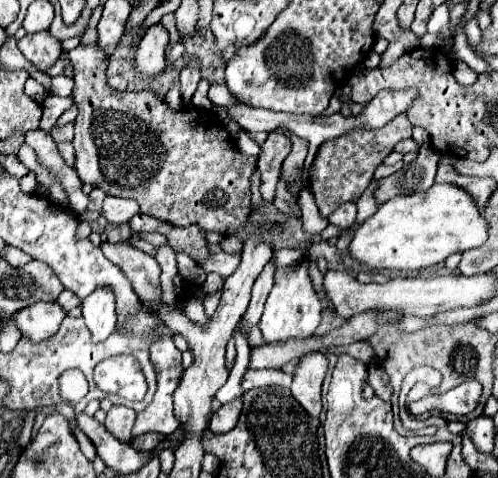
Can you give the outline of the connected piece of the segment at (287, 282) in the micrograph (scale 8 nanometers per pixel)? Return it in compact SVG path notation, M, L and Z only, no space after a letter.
M298 259L288 267L276 269L274 287L268 295L268 301L260 319L262 337L264 341L288 341L288 339L312 337L316 327L320 325L320 313L322 313L322 305L312 287L312 279L308 277L308 259Z

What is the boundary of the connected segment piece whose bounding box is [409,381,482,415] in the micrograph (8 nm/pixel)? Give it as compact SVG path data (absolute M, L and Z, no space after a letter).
M468 381L446 393L426 395L424 399L412 402L409 408L414 415L420 415L432 409L446 411L452 415L466 415L468 411L474 411L474 407L478 405L480 393L482 393L482 385L478 381Z

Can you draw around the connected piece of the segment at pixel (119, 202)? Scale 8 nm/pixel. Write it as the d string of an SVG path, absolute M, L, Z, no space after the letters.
M106 197L100 215L110 223L128 223L136 213L138 205L132 199L118 199L118 197Z

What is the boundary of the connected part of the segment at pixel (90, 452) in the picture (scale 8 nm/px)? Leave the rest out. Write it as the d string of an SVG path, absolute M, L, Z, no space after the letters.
M76 425L76 429L74 429L74 435L76 435L76 441L80 443L82 453L88 457L88 461L94 461L94 457L96 457L96 449L94 449L92 441L88 441L88 437L78 429L78 425Z

